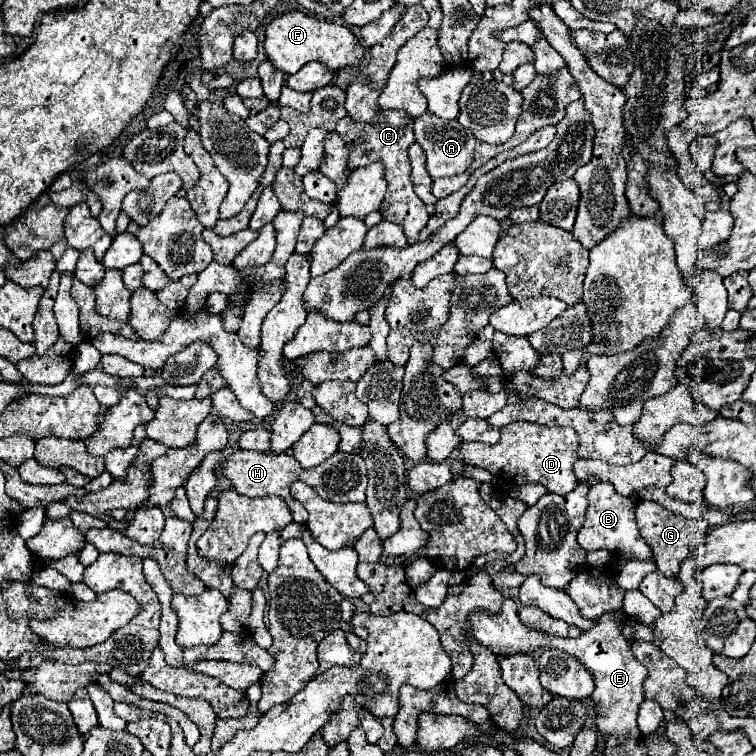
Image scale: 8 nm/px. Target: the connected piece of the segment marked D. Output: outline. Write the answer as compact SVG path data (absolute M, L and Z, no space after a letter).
M512 423L500 429L502 437L496 445L484 443L462 443L460 459L474 467L482 467L490 471L496 479L504 481L508 487L520 487L528 483L540 483L550 493L566 495L574 491L578 479L574 475L576 447L580 445L576 439L576 431L572 427L544 427L536 423Z

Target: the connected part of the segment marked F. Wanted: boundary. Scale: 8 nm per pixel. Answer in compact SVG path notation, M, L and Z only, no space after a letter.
M300 11L284 13L266 27L264 49L266 49L266 55L272 61L272 65L288 75L296 73L300 67L304 67L310 61L324 63L328 69L338 71L342 67L356 65L364 57L364 47L360 45L356 35L346 25L320 21L320 19L304 15Z

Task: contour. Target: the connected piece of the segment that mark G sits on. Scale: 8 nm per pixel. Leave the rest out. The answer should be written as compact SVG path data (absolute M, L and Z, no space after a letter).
M640 501L636 507L636 523L638 529L642 533L642 537L646 539L646 543L650 545L654 557L656 557L656 567L658 571L662 571L666 577L676 577L680 571L682 561L692 553L690 547L698 547L700 541L706 537L708 533L708 521L704 517L700 519L686 519L678 513L672 513L664 507L660 507L656 501Z

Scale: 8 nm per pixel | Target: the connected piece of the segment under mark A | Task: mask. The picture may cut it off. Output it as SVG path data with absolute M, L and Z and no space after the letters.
M426 111L424 115L414 119L414 135L416 135L416 143L424 149L426 167L428 167L428 173L432 179L456 177L456 175L468 171L468 167L472 165L472 155L476 151L478 139L472 135L472 131L468 131L466 127L460 127L460 123L456 119L444 121Z

